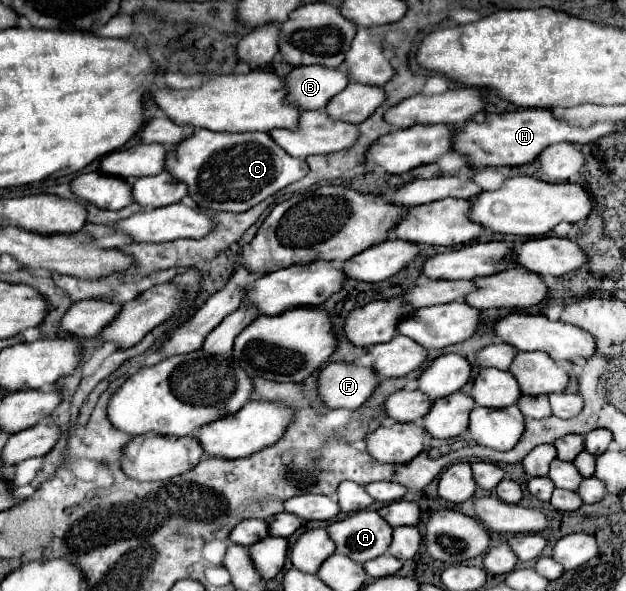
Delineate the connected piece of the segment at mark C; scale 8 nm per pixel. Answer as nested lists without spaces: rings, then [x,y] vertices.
[[[196,128],[196,132],[182,140],[178,146],[172,146],[166,156],[166,170],[174,174],[180,182],[188,186],[190,196],[194,202],[212,212],[246,212],[258,202],[266,200],[268,196],[276,194],[278,190],[286,188],[288,184],[304,178],[308,174],[308,164],[302,158],[292,158],[286,154],[272,138],[264,132],[242,132],[242,134],[230,134],[230,132],[212,132],[204,128]]]

